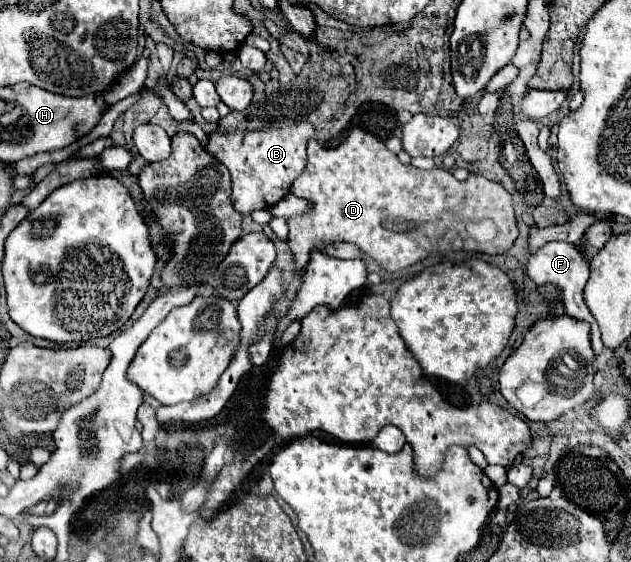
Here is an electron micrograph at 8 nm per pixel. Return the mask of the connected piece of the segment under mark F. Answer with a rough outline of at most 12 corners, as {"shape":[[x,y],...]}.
{"shape":[[547,243],[527,263],[537,285],[555,285],[569,317],[591,323],[601,333],[583,301],[589,263],[577,245]]}

